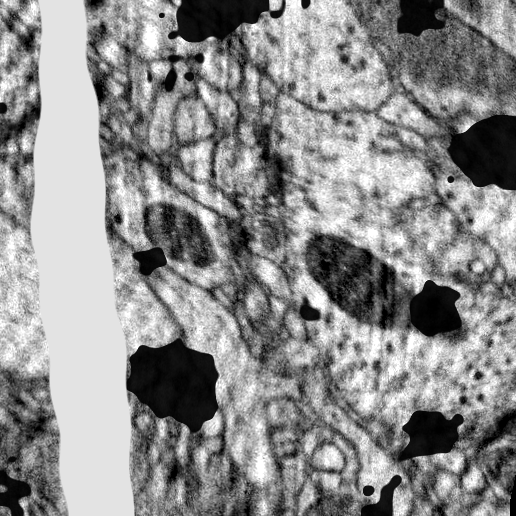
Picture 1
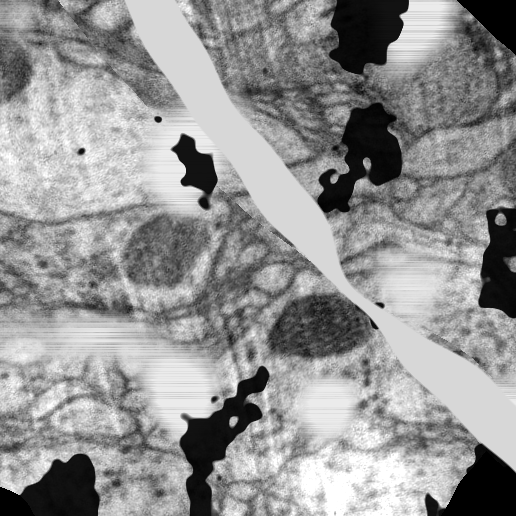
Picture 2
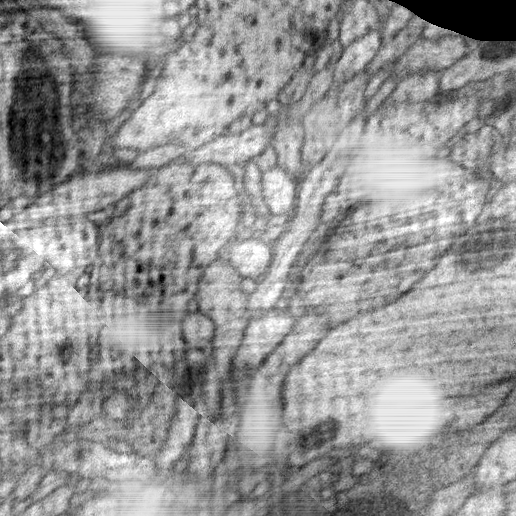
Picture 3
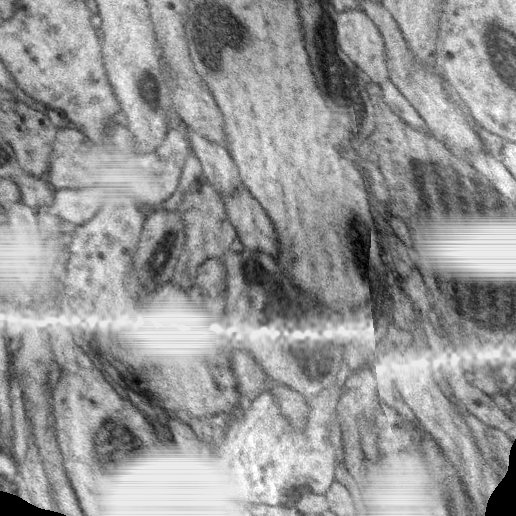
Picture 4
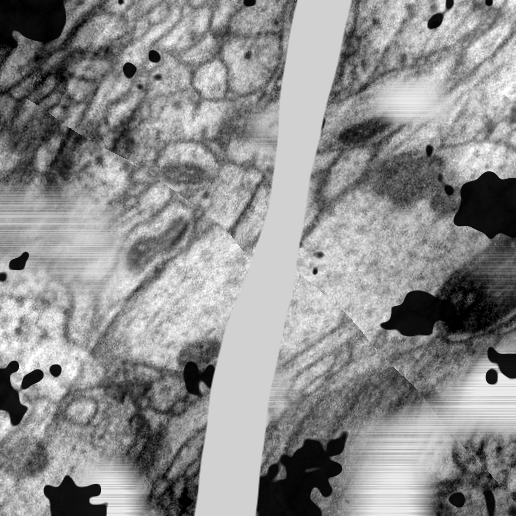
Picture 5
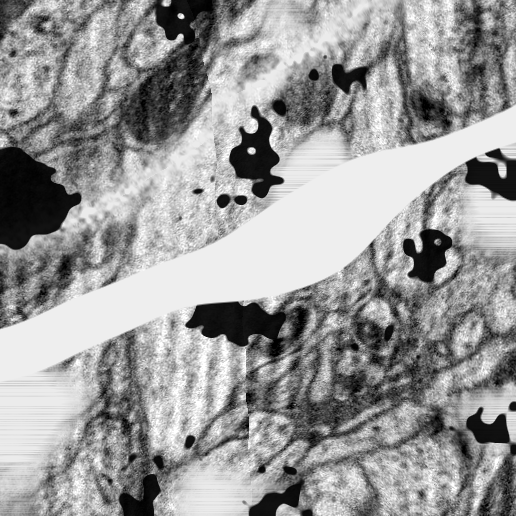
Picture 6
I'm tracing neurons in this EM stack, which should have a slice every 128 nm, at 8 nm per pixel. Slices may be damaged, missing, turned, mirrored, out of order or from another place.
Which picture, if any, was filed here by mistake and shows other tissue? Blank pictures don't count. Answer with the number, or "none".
none

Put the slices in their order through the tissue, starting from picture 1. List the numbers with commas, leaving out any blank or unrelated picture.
1, 2, 3, 4, 5, 6

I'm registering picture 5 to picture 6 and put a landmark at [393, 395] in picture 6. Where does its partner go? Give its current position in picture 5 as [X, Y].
[51, 134]

